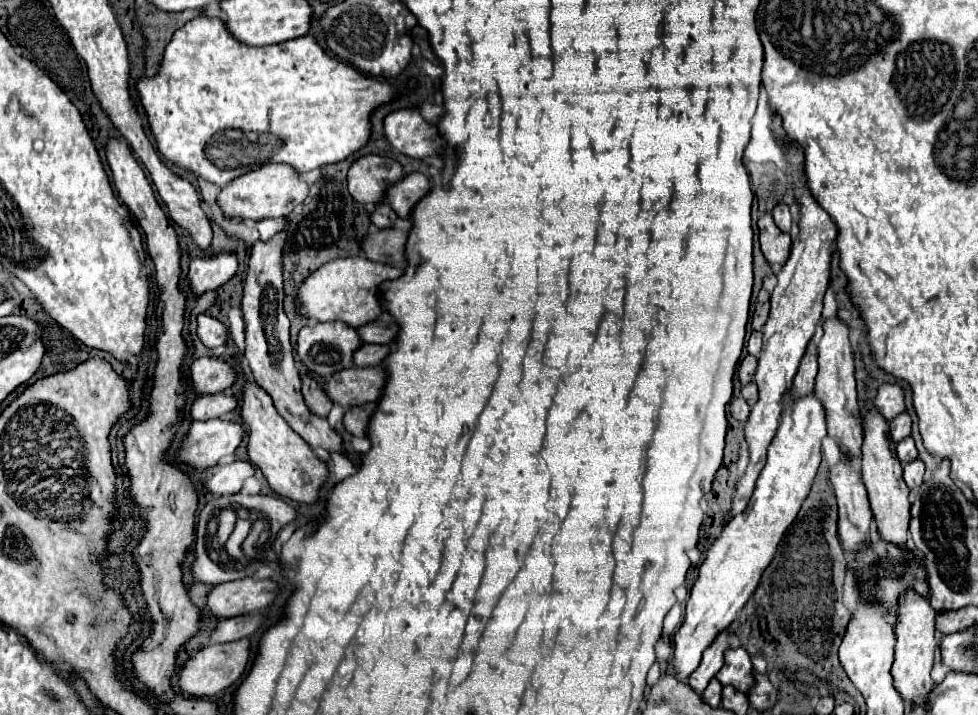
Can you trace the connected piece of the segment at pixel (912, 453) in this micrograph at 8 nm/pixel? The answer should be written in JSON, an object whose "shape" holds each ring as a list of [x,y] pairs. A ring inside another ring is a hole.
{"shape":[[[905,437],[903,441],[897,443],[897,455],[899,455],[901,463],[909,463],[909,461],[917,459],[917,447],[915,447],[913,437]]]}

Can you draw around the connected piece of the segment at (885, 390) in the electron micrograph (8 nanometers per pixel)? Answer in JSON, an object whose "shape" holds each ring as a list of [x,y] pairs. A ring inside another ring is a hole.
{"shape":[[[883,383],[877,391],[875,397],[875,407],[879,409],[879,413],[891,421],[893,417],[897,417],[899,413],[905,411],[905,395],[899,383]]]}

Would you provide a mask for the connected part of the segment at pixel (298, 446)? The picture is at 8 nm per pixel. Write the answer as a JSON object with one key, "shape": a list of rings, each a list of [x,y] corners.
{"shape":[[[253,381],[245,383],[243,403],[241,403],[243,423],[249,427],[249,461],[261,469],[271,489],[287,499],[315,505],[319,499],[319,489],[327,481],[327,465],[313,453],[313,449],[287,425],[287,421],[273,407],[271,397]]]}

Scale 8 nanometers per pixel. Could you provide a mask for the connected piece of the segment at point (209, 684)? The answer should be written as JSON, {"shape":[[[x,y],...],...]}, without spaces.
{"shape":[[[249,639],[209,645],[201,653],[197,653],[197,657],[187,661],[187,665],[183,667],[181,677],[179,677],[179,687],[185,693],[189,693],[191,697],[213,697],[213,695],[225,691],[227,687],[231,687],[243,675],[247,663],[249,663],[249,653],[251,653]]]}

